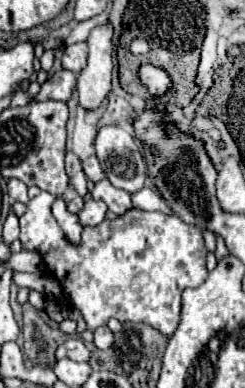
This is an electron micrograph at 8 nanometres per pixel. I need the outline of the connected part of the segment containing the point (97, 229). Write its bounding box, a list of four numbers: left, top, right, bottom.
[19,190,209,336]

